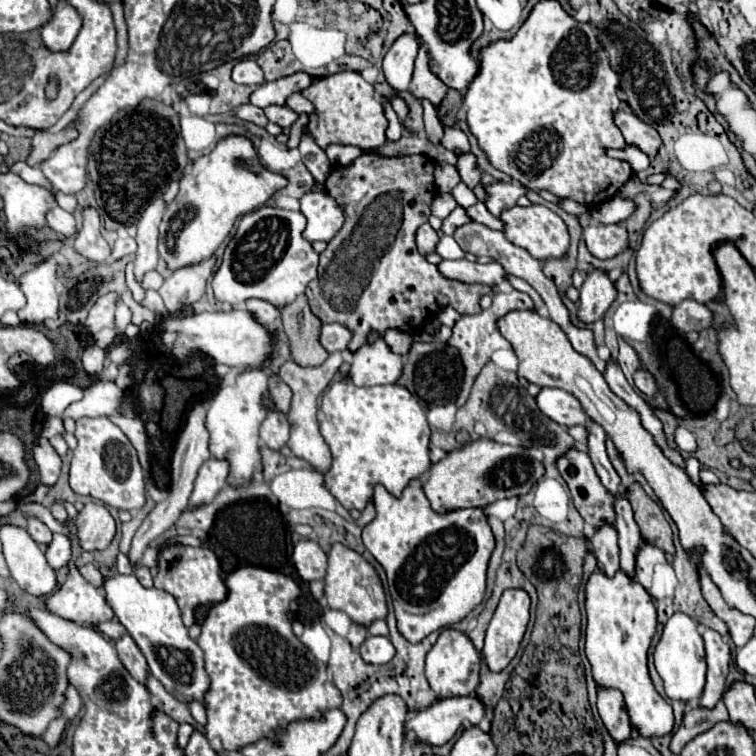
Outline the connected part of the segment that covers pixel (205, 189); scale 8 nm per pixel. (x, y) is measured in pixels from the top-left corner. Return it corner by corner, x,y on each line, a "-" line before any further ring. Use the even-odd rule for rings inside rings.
244,135
222,137
208,155
198,157
192,163
190,171
182,173
180,191
178,191
176,199
166,207
166,213
160,223
160,243
158,243
160,255
166,259
170,269
180,269
188,263
198,263
198,261
206,259
228,237
228,233
232,231
232,227
240,215
246,215
246,213
266,205
268,199
276,191
284,189
286,185
288,185
288,179
284,175
272,173
262,165
262,161
254,149
254,143
248,137
244,137
-
188,205
194,207
196,217
192,221
188,221
174,235
176,245
172,249
168,249
166,233
170,229
170,223
172,223
174,215

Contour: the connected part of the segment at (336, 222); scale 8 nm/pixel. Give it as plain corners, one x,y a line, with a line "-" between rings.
310,191
300,199
302,213
308,219
304,237
314,241
330,241
344,223
344,211
326,191

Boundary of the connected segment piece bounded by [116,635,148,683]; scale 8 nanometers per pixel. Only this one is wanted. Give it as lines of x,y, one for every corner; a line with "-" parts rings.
124,635
116,641
116,649
118,649
118,657
124,663
124,667
128,669
128,673
136,679
140,679
140,683
146,683
146,673
148,673
148,665
146,659
142,655
142,651
136,647
134,639
130,635

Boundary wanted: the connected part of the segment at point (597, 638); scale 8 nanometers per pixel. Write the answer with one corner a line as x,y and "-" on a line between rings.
622,569
614,577
596,571
586,583
586,617
586,657
592,665
594,681
602,687
616,687
622,691
630,721
638,727
642,737
670,733
674,729
672,707
654,689
646,665
646,653
656,633
656,607
650,593
636,577

